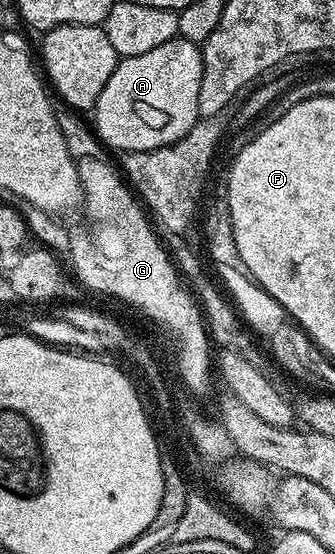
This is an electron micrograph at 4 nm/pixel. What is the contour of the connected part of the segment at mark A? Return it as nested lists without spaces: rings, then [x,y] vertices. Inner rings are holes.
[[[183,38],[163,41],[139,57],[118,62],[115,73],[107,77],[103,93],[91,118],[97,122],[96,138],[101,138],[117,153],[150,151],[179,141],[198,121],[199,85],[203,81],[203,57],[198,44]]]

